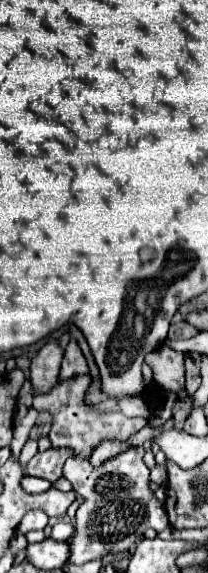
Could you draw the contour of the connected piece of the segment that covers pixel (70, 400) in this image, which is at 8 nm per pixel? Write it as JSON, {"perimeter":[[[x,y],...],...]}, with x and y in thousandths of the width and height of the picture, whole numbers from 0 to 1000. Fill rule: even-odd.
{"perimeter":[[[375,654],[375,658],[337,658],[337,661],[279,661],[260,679],[240,679],[212,689],[173,689],[154,703],[159,712],[231,717],[260,728],[250,752],[240,752],[250,780],[337,780],[356,787],[356,794],[385,794],[385,798],[433,798],[452,780],[500,763],[606,770],[635,756],[654,756],[663,749],[692,745],[683,742],[692,731],[663,731],[663,728],[615,731],[577,717],[567,721],[481,721],[471,724],[452,717],[452,710],[413,710],[404,707],[404,686],[413,686],[423,672],[433,672],[423,654]]]}

